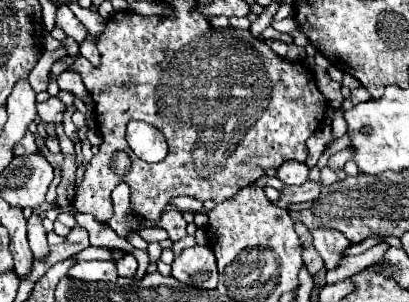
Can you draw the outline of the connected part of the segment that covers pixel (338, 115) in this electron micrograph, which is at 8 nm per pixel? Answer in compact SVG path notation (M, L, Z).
M342 108L333 109L332 130L335 140L341 138L347 132L346 121L343 117Z

